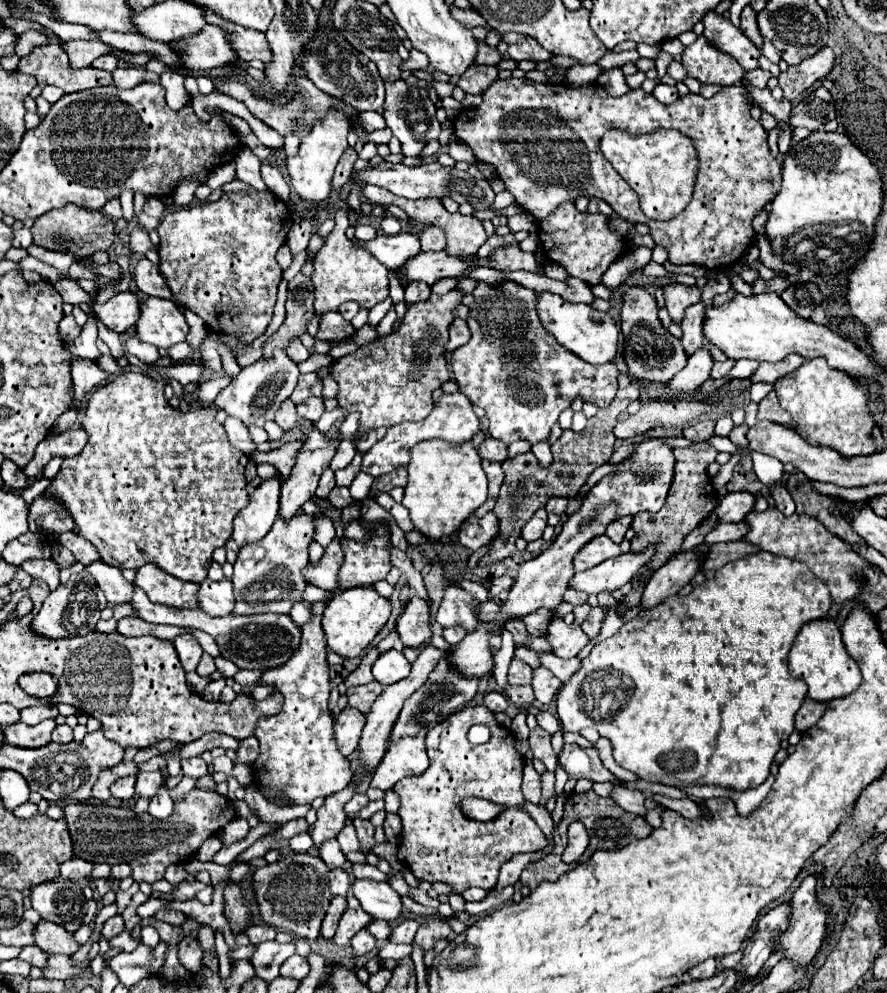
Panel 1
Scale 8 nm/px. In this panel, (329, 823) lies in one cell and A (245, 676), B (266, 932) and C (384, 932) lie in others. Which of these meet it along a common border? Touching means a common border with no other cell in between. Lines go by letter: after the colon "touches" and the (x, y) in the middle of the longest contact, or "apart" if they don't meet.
A: apart
B: apart
C: apart

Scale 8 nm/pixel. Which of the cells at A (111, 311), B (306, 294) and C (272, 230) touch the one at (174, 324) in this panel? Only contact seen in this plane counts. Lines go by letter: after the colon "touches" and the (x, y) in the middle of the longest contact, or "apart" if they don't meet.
A: touches (138, 316)
B: apart
C: touches (177, 305)

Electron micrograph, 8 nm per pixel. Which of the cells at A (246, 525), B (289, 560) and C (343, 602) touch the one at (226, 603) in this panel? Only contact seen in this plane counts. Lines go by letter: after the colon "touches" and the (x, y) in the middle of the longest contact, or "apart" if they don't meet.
A: apart
B: touches (233, 596)
C: apart

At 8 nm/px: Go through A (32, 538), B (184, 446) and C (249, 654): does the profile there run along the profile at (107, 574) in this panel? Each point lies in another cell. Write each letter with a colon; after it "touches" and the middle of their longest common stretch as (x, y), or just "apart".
A: apart
B: touches (111, 565)
C: touches (132, 595)

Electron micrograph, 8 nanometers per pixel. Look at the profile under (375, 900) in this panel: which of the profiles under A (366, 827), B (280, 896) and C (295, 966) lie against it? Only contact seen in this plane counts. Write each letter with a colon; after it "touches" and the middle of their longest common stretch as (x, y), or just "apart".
A: apart
B: apart
C: apart

